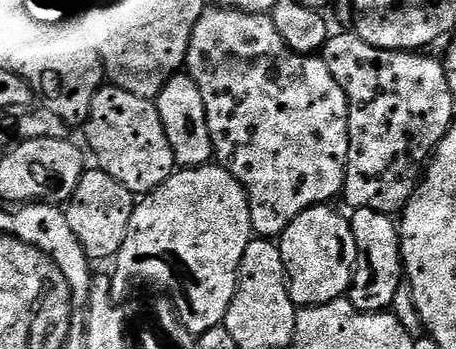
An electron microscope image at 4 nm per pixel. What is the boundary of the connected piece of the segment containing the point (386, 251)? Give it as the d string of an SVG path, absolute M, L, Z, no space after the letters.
M357 208L349 216L352 237L356 237L358 265L354 268L354 280L350 282L348 298L356 309L386 313L391 310L396 289L404 280L402 266L402 236L400 227L391 216L376 209Z

